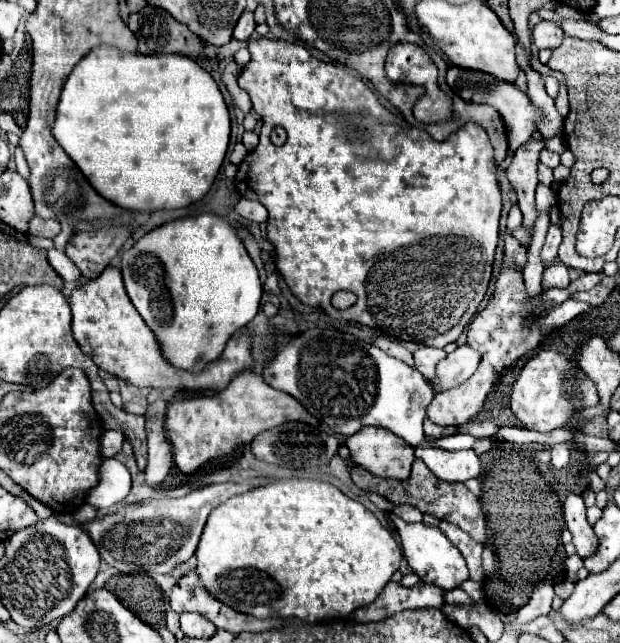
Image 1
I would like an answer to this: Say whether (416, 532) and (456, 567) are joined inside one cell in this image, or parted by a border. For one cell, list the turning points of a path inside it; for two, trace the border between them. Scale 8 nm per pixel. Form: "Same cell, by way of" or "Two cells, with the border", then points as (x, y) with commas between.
Same cell, by way of (457, 564)

